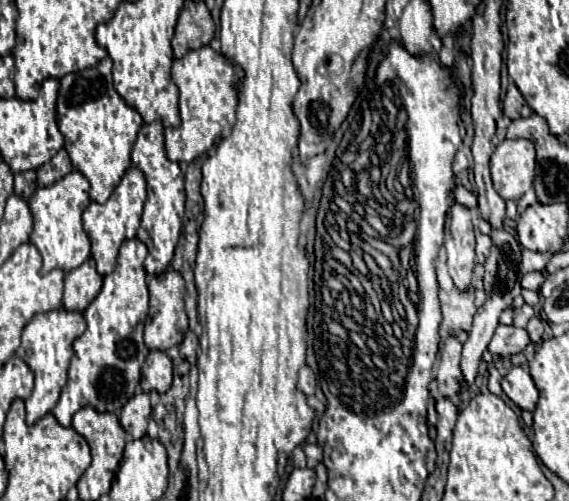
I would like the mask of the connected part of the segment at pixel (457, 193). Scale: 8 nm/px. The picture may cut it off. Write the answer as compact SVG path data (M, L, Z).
M455 186L453 196L456 202L463 204L470 209L474 209L477 207L477 197L462 186Z

